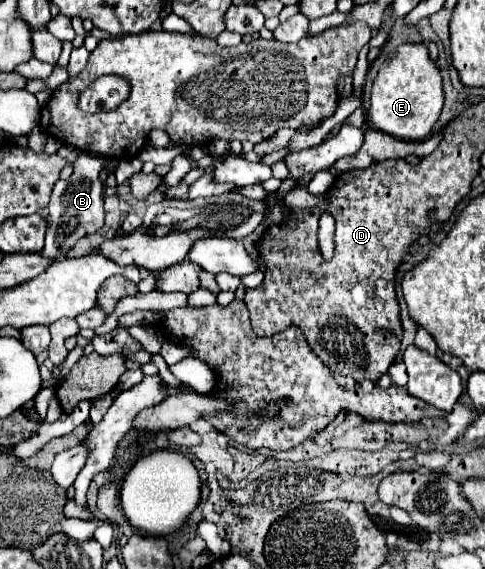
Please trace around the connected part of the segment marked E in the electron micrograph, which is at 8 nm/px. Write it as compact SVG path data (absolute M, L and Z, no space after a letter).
M425 44L399 46L379 68L371 88L367 108L367 124L379 132L387 132L399 140L425 140L431 136L443 106L441 74L429 58Z

